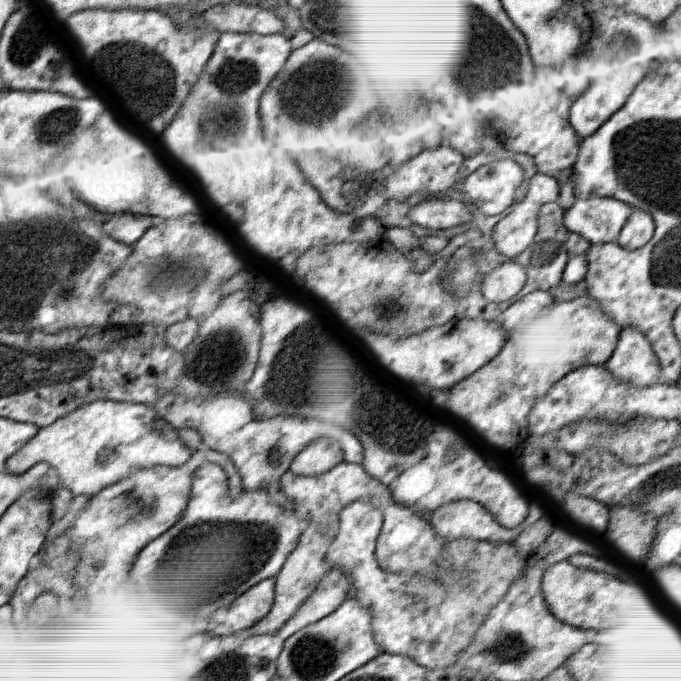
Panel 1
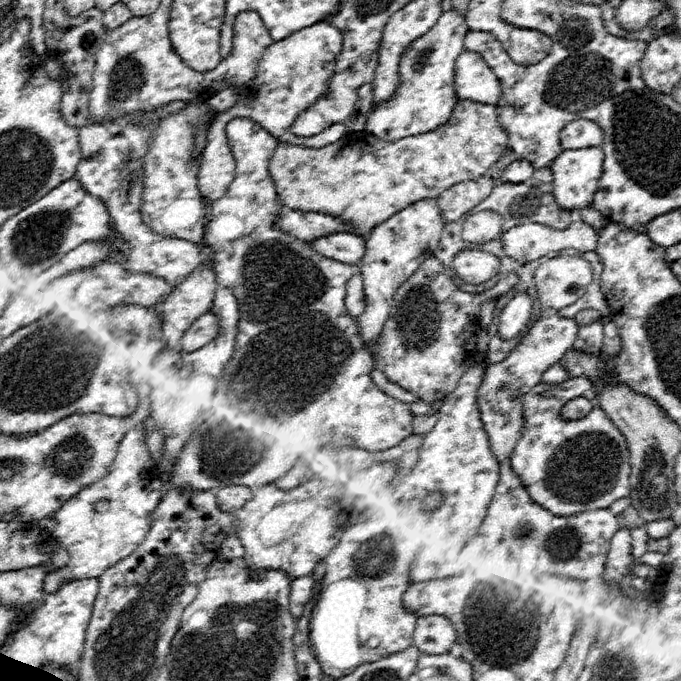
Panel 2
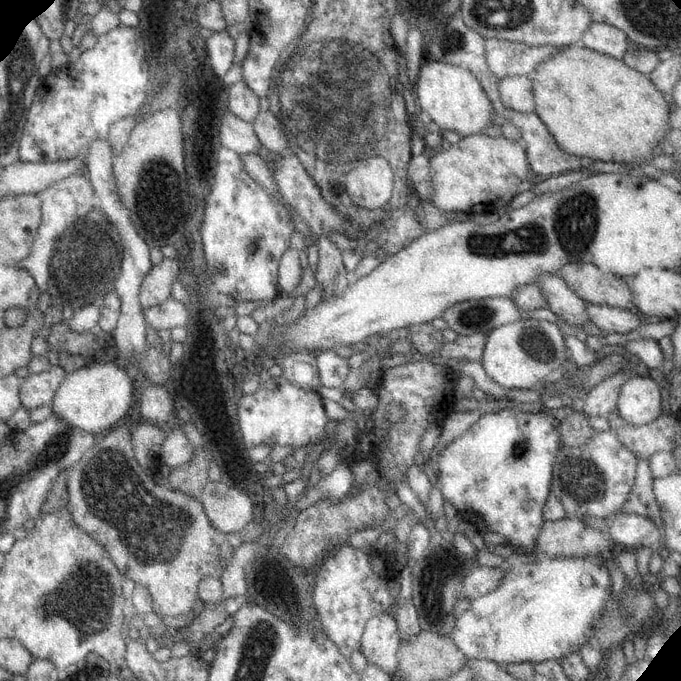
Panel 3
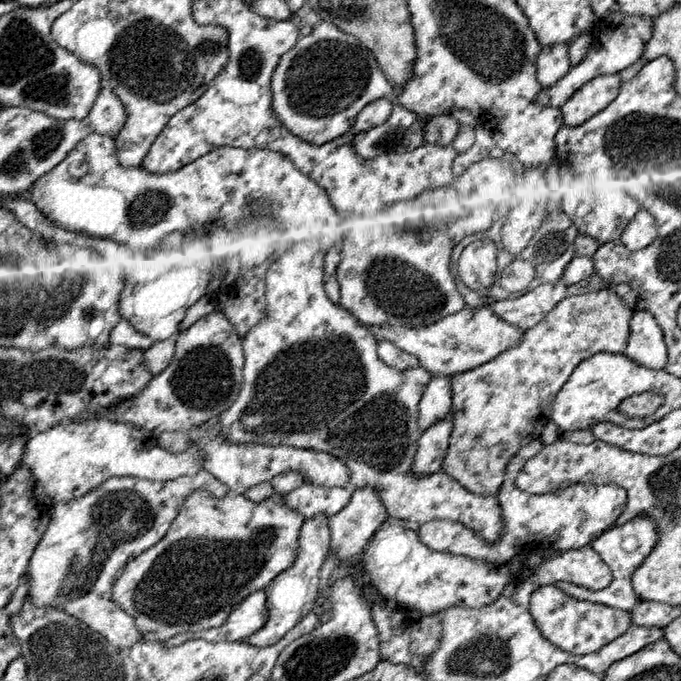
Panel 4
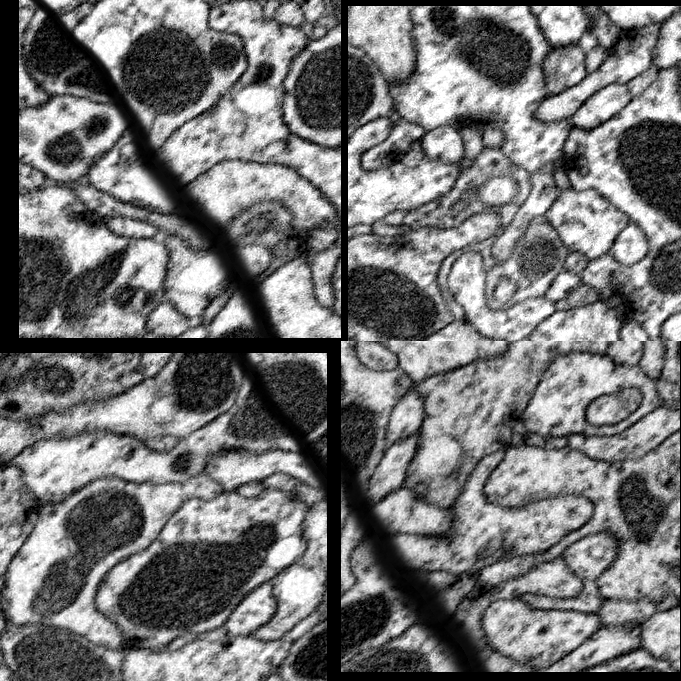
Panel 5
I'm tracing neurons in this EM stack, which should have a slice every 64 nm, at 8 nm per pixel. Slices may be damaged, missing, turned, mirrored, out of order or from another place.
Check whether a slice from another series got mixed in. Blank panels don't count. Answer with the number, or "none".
3

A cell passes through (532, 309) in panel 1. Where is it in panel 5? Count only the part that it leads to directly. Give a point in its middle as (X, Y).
(466, 282)

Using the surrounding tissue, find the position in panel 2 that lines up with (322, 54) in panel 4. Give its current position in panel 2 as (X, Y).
(602, 482)

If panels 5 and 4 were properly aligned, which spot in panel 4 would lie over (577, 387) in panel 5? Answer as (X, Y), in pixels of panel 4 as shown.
(605, 384)

